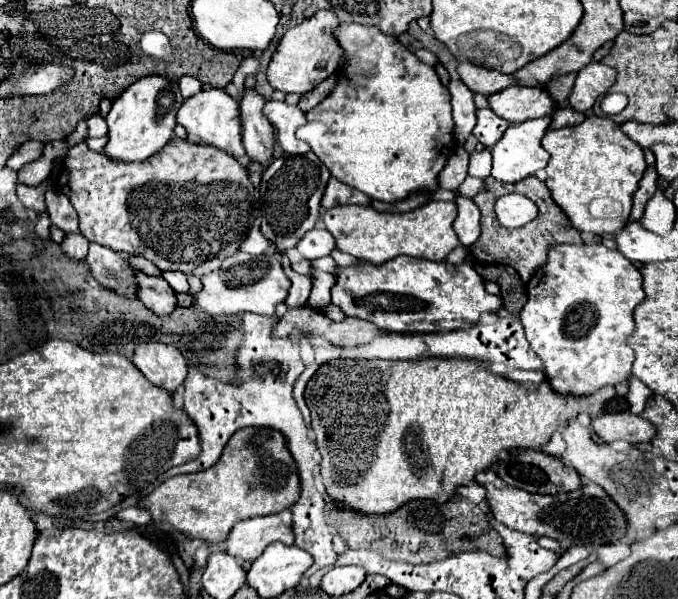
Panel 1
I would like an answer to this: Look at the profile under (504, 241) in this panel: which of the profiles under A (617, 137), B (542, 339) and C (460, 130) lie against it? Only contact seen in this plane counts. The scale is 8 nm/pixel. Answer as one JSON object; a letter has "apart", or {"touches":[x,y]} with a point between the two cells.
{"A":{"touches":[561,208]},"B":{"touches":[548,253]},"C":"apart"}

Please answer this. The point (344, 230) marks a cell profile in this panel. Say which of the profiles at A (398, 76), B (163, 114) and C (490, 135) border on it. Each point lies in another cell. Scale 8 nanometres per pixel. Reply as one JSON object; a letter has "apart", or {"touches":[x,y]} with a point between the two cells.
{"A":{"touches":[442,200]},"B":"apart","C":"apart"}

